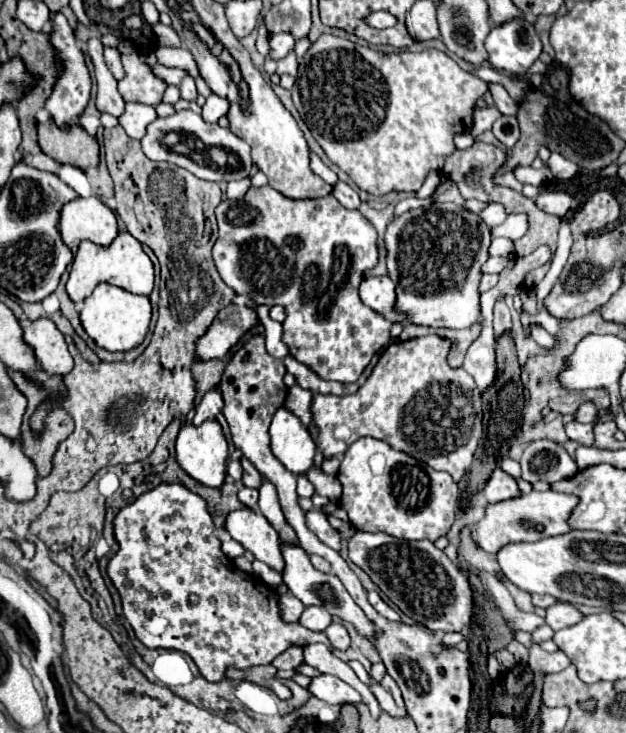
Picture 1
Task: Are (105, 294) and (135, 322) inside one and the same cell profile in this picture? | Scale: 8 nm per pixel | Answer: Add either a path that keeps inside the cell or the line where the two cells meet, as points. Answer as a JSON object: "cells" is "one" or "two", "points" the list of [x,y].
{"cells":"one","points":[[117,313]]}

